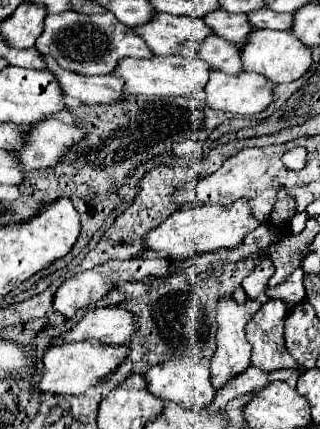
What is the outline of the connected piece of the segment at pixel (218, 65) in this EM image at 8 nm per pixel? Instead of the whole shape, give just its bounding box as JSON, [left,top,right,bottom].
[178,36,244,74]

